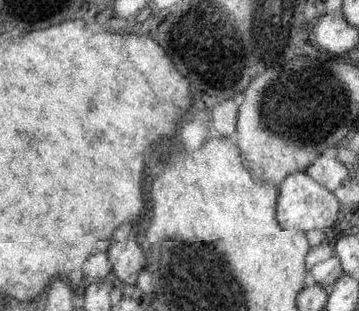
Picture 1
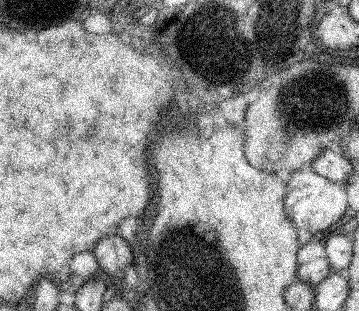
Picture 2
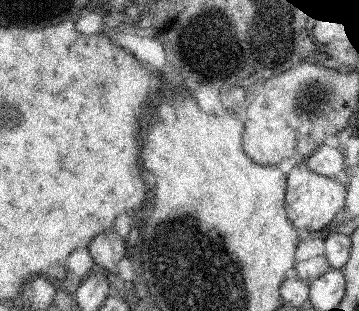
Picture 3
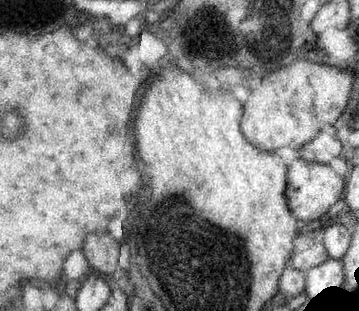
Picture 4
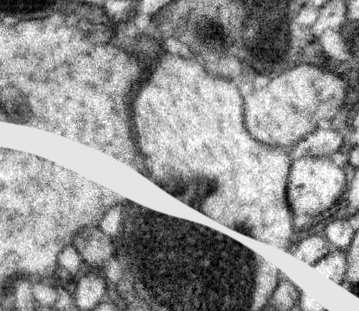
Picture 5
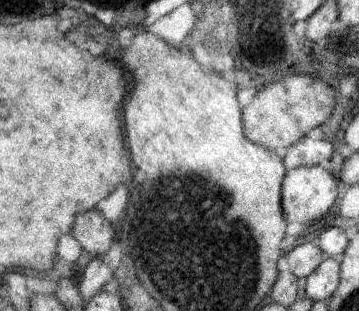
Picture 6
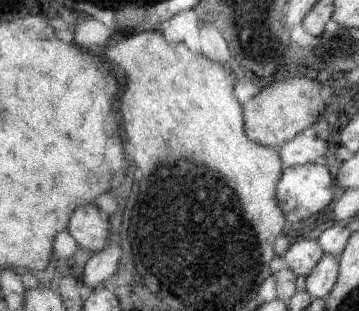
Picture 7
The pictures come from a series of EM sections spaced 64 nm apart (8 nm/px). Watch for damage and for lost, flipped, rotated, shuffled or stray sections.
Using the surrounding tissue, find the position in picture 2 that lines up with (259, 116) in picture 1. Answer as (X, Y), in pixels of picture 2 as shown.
(267, 115)

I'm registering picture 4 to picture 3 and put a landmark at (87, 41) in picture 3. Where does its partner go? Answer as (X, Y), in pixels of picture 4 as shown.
(87, 49)

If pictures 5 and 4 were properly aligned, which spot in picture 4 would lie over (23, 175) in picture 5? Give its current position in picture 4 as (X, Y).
(27, 173)

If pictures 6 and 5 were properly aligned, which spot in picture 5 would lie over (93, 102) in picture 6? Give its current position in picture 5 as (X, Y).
(98, 90)

